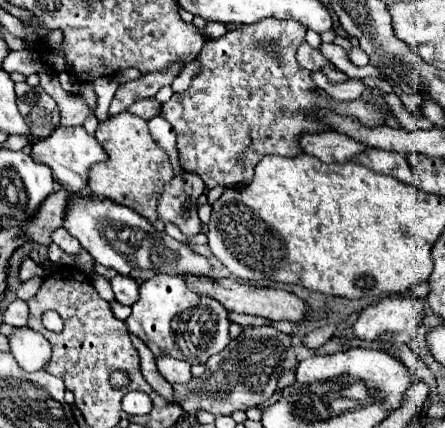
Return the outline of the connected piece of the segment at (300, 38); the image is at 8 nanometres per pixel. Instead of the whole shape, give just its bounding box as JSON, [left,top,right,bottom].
[162,18,392,188]

